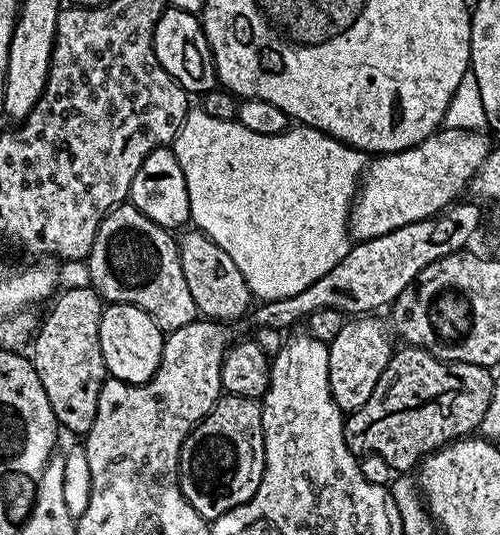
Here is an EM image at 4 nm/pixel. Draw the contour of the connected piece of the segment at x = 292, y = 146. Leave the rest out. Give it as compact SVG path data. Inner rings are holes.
M200 109L186 115L171 150L177 154L187 181L192 226L239 265L239 273L243 273L258 300L286 299L303 293L323 273L331 273L349 252L349 210L359 176L367 166L366 152L348 147L313 127L297 125L278 135L251 133L239 122L219 121Z

